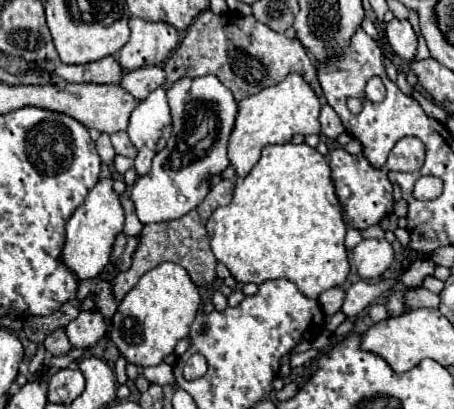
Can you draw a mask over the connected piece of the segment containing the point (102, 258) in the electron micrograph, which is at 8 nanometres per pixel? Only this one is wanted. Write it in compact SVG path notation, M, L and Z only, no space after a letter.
M101 178L67 222L67 242L63 248L63 260L77 274L79 280L99 276L101 270L109 264L111 246L115 236L123 230L123 220L123 206L113 190L113 178Z

